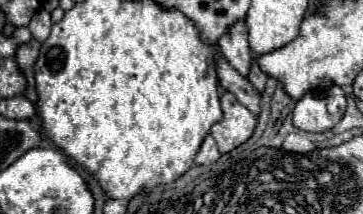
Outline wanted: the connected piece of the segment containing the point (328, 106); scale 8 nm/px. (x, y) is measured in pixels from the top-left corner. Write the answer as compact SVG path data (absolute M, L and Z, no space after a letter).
M330 87L326 97L304 95L294 107L294 127L310 133L324 133L332 129L346 111L346 97L340 87Z

